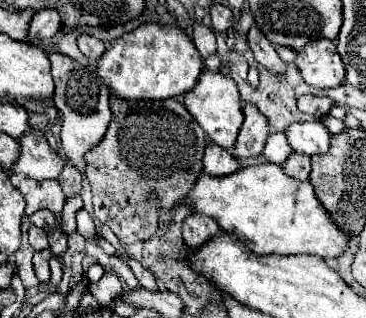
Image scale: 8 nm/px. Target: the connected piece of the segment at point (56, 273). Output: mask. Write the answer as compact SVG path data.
M52 256L49 261L49 266L51 272L50 283L54 286L57 286L61 282L63 272L58 258L56 256Z

